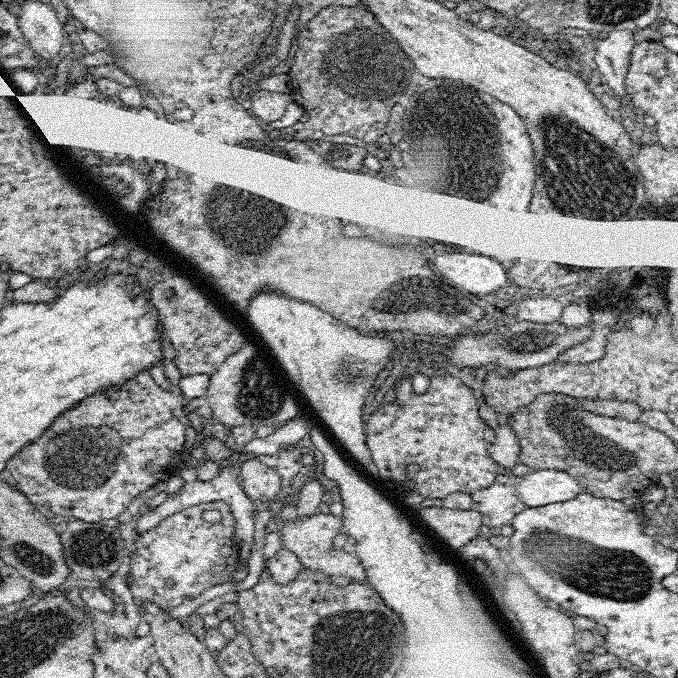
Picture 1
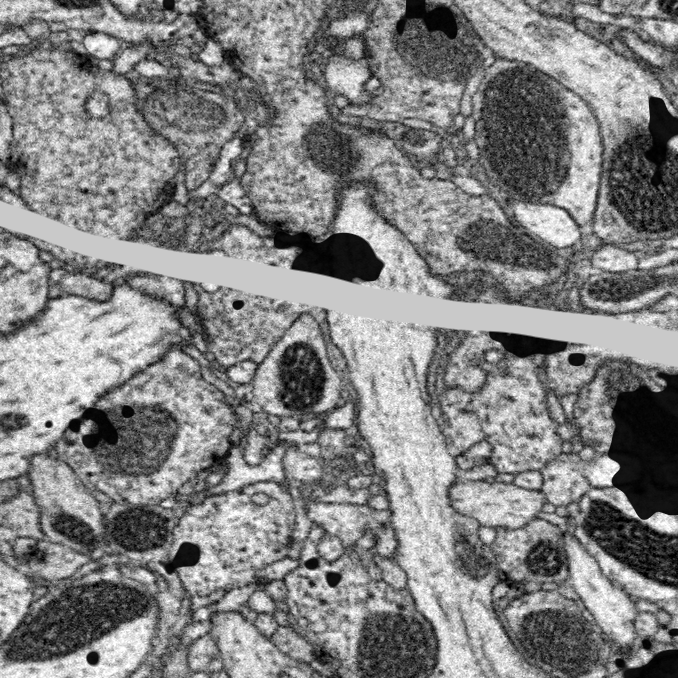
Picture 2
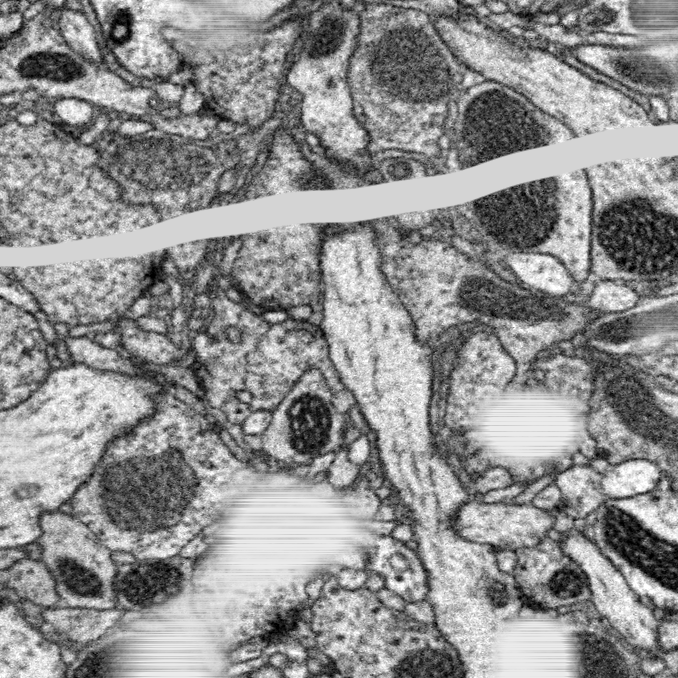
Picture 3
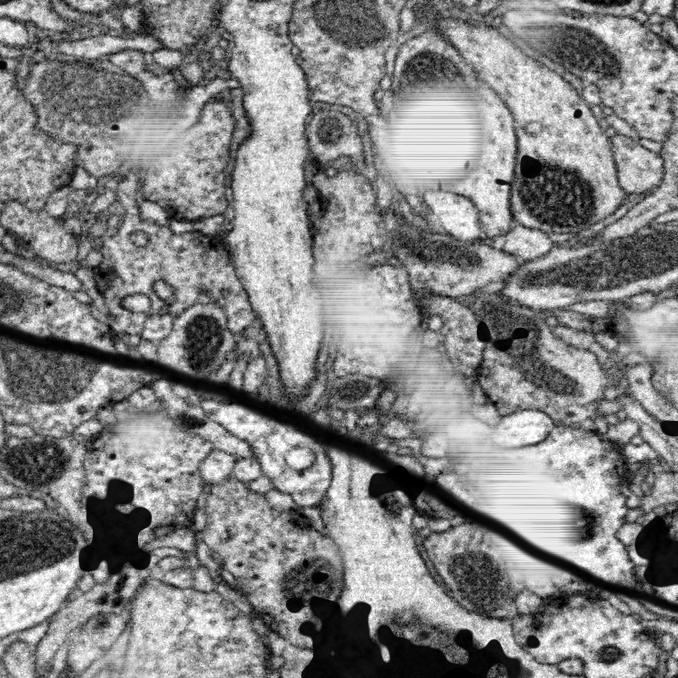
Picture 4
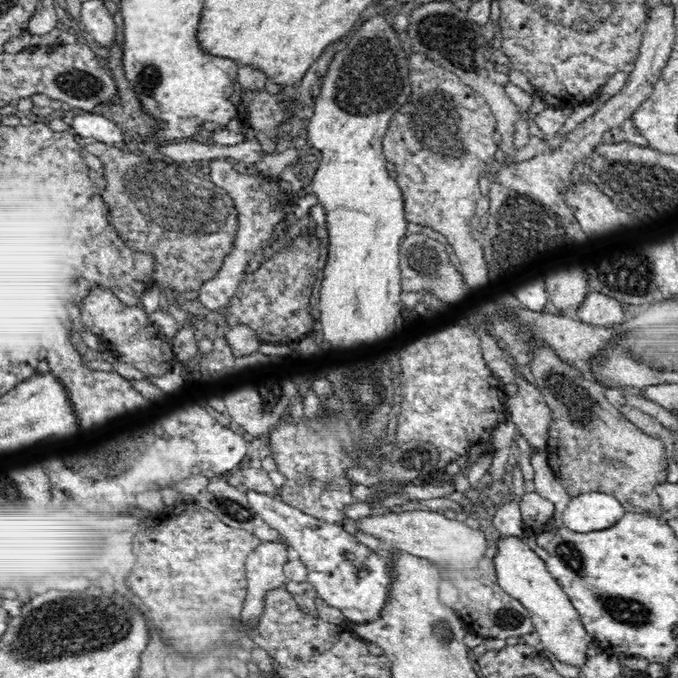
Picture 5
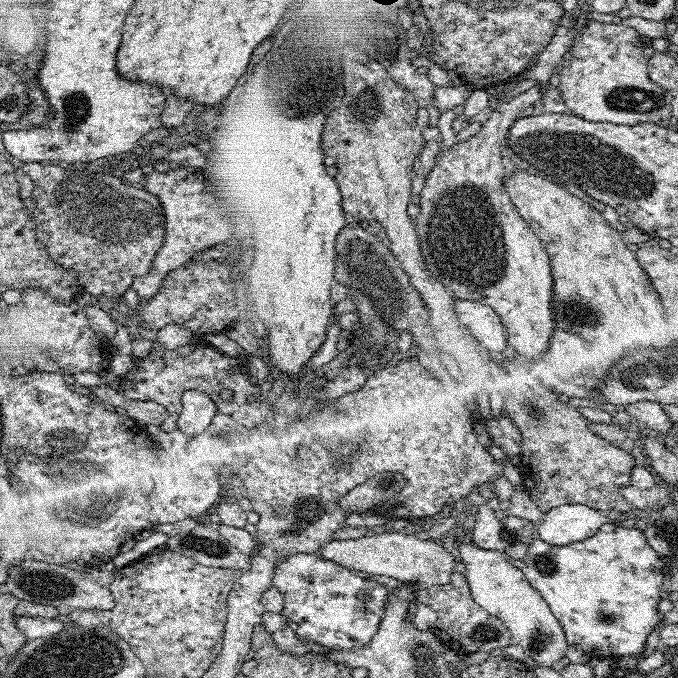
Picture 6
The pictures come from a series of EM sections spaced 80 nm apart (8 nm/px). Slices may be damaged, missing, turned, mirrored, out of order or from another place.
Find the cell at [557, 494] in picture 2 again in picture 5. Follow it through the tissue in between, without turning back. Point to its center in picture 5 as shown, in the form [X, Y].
[539, 515]

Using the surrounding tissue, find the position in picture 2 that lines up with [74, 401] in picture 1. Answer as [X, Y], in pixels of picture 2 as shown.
[125, 389]

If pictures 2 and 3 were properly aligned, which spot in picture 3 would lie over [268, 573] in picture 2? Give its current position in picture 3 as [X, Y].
[291, 612]

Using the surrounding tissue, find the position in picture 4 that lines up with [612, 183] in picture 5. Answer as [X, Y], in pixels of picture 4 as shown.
[514, 39]

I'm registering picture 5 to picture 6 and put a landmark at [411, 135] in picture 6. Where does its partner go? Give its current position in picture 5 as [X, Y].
[481, 145]

